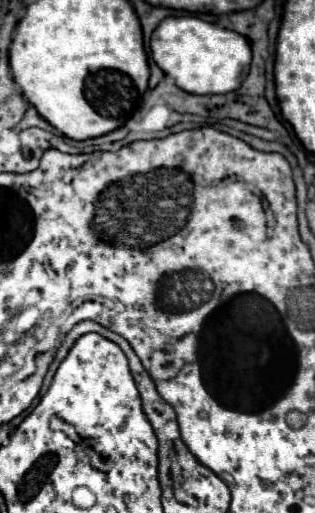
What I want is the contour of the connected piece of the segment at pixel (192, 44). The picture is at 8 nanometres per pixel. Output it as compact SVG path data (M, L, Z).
M168 16L150 38L150 52L160 70L188 94L226 94L236 90L250 66L248 40L232 30L194 16Z

